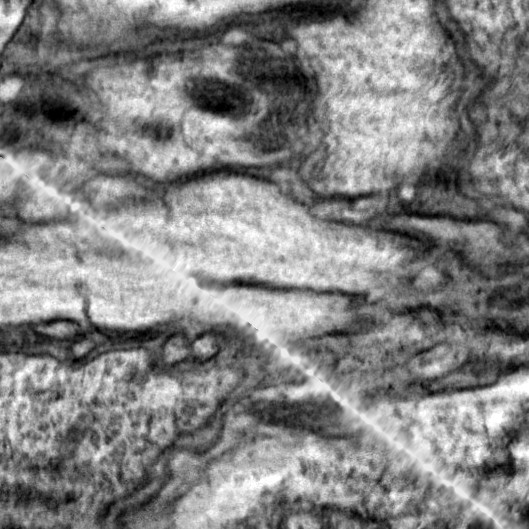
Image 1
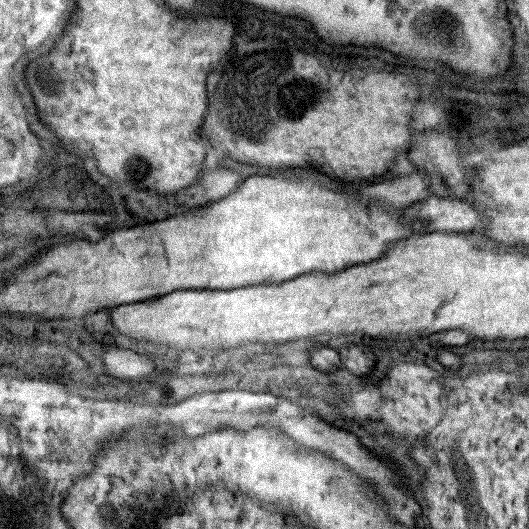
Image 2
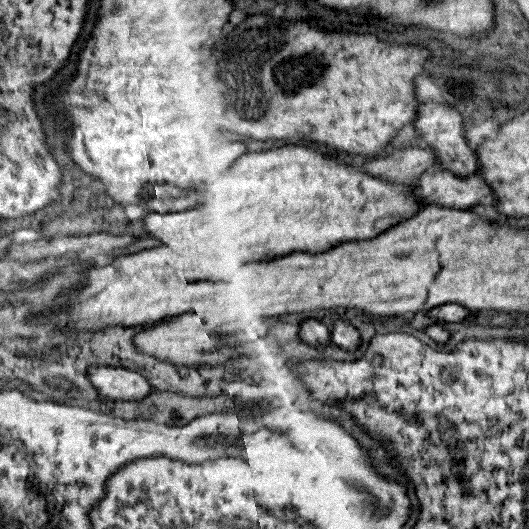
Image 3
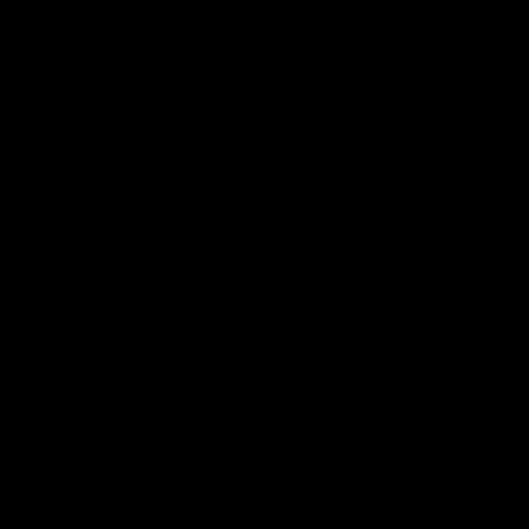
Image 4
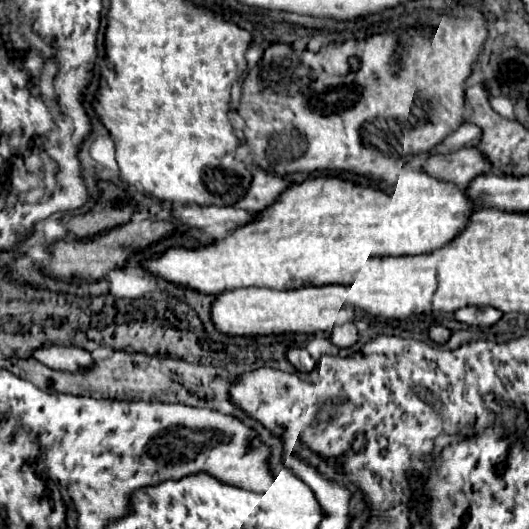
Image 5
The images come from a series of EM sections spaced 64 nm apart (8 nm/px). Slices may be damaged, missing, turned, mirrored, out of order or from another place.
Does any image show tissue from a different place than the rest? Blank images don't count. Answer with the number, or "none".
none

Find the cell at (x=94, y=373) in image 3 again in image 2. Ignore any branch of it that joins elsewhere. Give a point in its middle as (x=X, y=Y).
(x=126, y=366)

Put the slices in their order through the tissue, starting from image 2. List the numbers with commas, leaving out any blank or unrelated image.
2, 3, 1, 5

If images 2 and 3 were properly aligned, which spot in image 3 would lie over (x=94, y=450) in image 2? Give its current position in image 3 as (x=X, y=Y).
(x=101, y=473)

